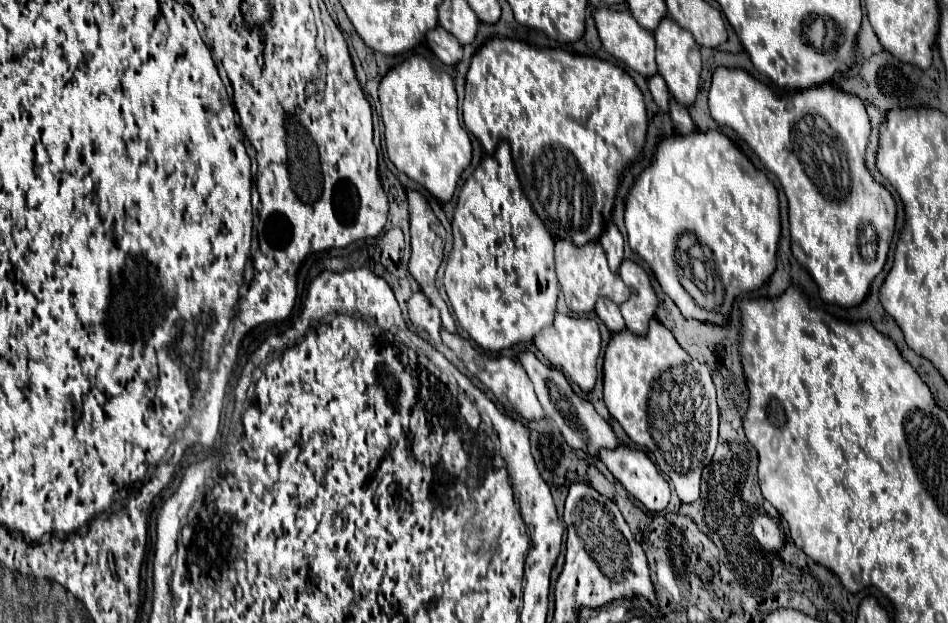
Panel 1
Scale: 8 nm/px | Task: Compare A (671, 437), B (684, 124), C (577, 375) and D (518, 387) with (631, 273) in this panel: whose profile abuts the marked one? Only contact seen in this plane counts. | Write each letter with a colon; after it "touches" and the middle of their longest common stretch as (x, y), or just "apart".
A: touches (640, 334)
B: apart
C: apart
D: apart

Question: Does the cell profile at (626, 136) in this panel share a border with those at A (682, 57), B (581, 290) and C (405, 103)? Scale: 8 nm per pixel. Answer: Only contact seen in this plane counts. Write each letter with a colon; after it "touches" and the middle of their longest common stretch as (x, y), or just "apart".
A: apart
B: touches (575, 242)
C: touches (464, 127)

